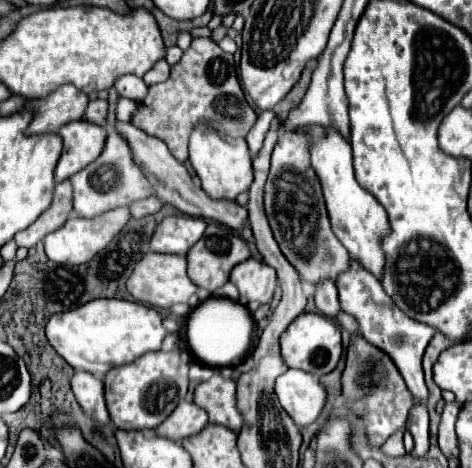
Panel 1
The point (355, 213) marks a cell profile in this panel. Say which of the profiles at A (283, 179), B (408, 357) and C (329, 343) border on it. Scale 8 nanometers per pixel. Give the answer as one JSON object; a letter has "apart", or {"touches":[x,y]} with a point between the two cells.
{"A":{"touches":[324,201]},"B":{"touches":[365,267]},"C":"apart"}

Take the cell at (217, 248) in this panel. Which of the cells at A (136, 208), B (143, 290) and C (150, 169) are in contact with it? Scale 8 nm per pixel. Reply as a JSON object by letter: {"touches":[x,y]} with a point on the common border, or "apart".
{"A":"apart","B":{"touches":[192,281]},"C":{"touches":[225,225]}}

